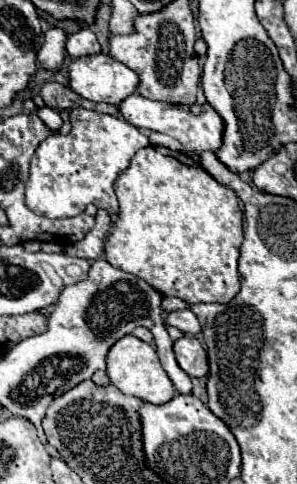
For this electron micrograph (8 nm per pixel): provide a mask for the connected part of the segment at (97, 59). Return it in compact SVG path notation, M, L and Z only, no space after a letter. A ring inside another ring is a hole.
M93 54L87 58L77 58L69 64L69 86L83 98L93 100L93 102L107 102L107 104L121 104L127 96L137 92L139 86L139 76L127 68L125 64L121 64L119 60L115 60L113 56L107 54Z

